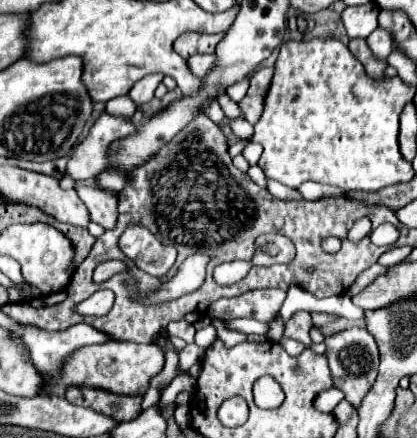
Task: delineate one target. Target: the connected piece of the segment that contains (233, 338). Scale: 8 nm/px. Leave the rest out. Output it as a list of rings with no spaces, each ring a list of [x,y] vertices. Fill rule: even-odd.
[[[220,319],[212,320],[212,324],[217,328],[217,336],[224,342],[227,348],[231,348],[240,342],[244,342],[244,334],[242,332],[236,332],[236,330],[229,330],[224,321]]]

